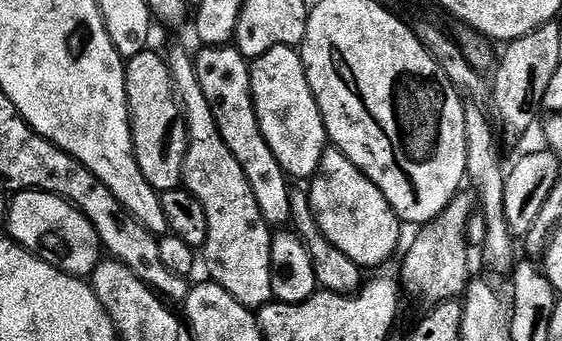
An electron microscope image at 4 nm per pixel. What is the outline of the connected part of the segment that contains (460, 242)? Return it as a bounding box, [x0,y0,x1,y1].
[400,205,472,305]

